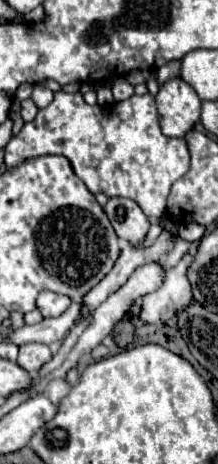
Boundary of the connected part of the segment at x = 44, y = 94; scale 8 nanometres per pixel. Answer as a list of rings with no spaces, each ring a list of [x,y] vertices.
[[[35,83],[35,85],[33,85],[33,95],[31,95],[31,99],[35,101],[35,105],[37,105],[39,109],[43,109],[43,107],[47,107],[47,105],[53,101],[53,91],[47,89],[47,87],[41,85],[41,83]]]

